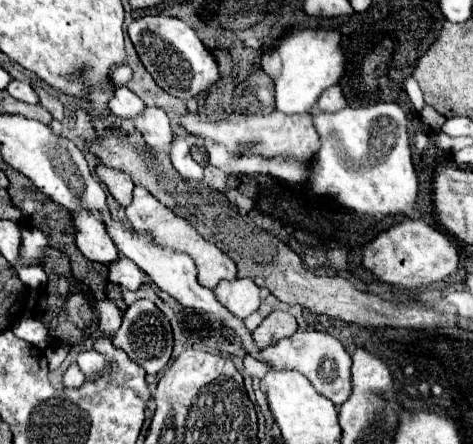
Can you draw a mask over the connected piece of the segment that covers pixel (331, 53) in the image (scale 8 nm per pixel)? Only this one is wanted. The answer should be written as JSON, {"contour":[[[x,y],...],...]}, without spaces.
{"contour":[[[306,28],[294,32],[280,42],[278,54],[282,58],[282,74],[276,78],[276,110],[286,114],[308,112],[320,94],[340,80],[346,68],[346,54],[336,30]]]}

